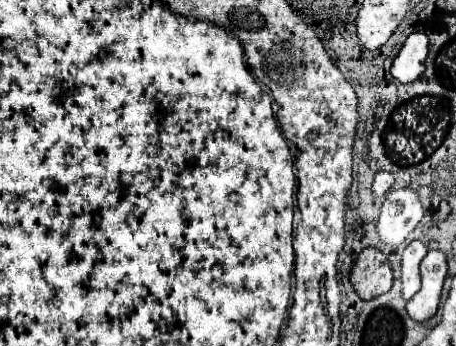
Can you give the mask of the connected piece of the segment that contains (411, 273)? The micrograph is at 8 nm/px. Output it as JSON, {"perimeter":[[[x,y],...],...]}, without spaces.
{"perimeter":[[[410,242],[402,254],[402,298],[408,302],[420,290],[420,262],[428,248],[422,242]]]}

